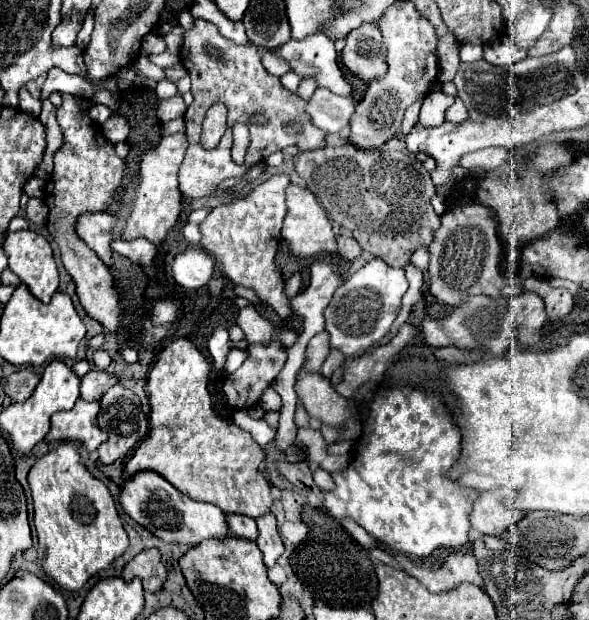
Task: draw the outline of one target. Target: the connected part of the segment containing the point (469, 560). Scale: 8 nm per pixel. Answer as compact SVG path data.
M456 551L448 553L438 569L428 563L416 563L406 555L396 555L396 559L402 563L404 571L416 577L430 593L452 591L460 583L474 583L484 589L484 579L478 571L478 561L474 555L464 555Z

